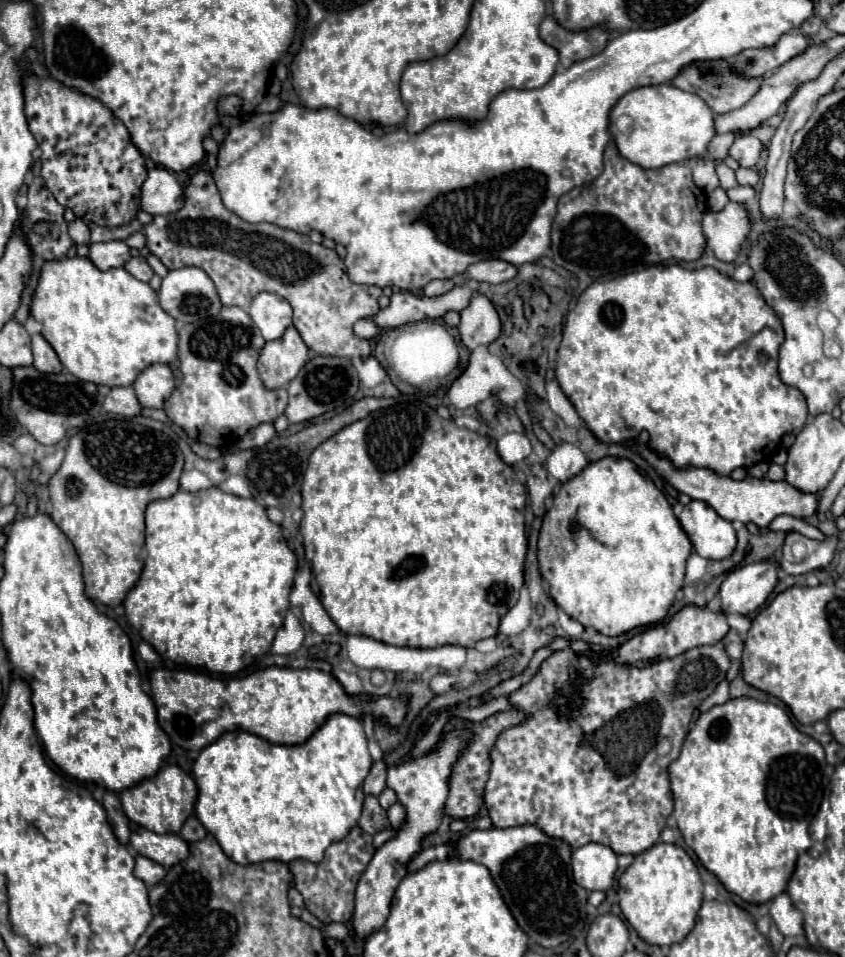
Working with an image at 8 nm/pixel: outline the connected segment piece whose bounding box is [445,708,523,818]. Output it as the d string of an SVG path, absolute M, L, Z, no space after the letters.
M509 708L507 712L497 712L495 716L489 716L487 720L483 720L479 724L471 724L471 722L465 722L465 720L459 720L459 718L449 720L445 730L469 726L473 730L473 740L463 750L459 762L453 768L451 782L449 782L451 790L449 790L449 798L447 798L447 804L445 804L445 814L449 814L451 818L473 818L479 812L479 808L483 804L483 786L489 778L489 750L493 748L493 742L497 740L497 734L501 730L505 730L509 726L515 726L521 720L523 720L523 714L519 710L513 710L513 708Z

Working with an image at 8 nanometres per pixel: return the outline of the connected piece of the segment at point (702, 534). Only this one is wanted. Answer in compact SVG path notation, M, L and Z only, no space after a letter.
M691 500L681 516L681 528L687 532L695 552L709 560L723 560L733 554L737 536L725 518L721 518L707 502Z

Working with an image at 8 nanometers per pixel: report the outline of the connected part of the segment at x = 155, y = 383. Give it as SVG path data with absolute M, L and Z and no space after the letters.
M153 364L145 368L133 384L139 402L145 408L163 408L169 394L175 390L175 376L169 364Z

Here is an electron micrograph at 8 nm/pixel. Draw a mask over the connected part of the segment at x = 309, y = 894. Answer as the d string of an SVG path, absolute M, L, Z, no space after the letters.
M353 828L349 832L349 842L333 842L325 858L319 864L307 862L307 860L295 860L289 864L289 870L295 876L295 888L301 892L305 900L305 908L317 916L321 922L331 924L331 922L349 922L353 918L353 898L355 898L355 888L357 882L367 868L369 860L375 854L373 842L369 842L371 836L365 834L359 828Z

